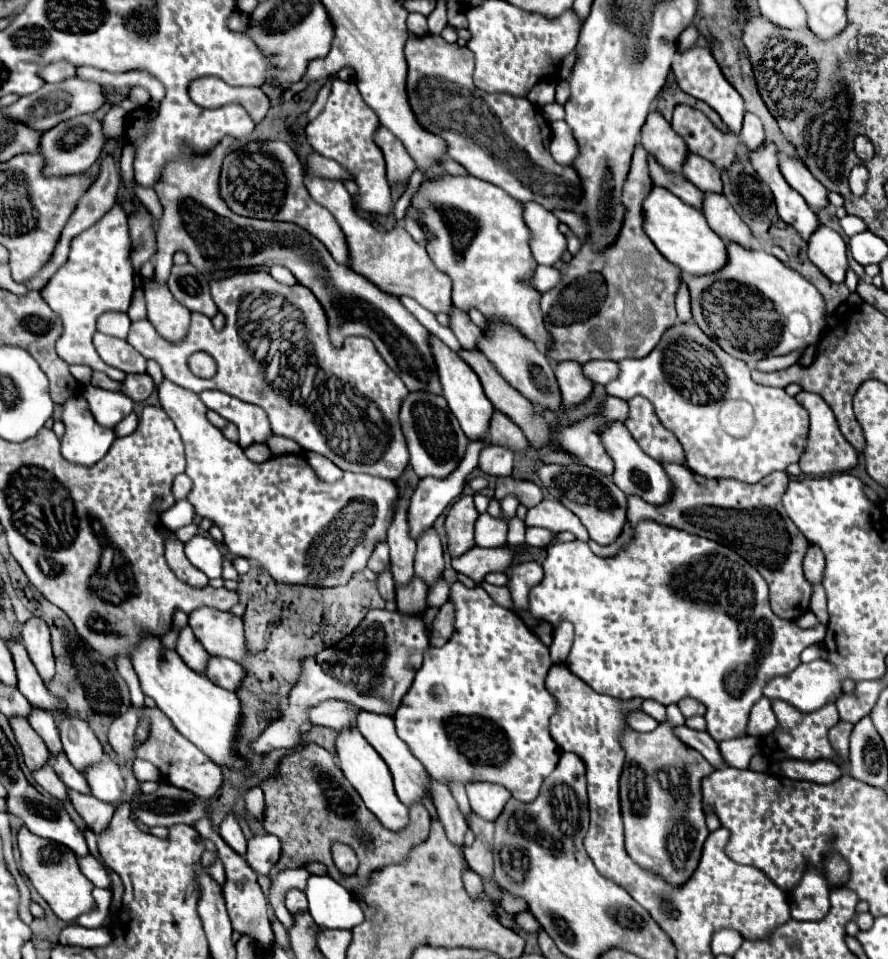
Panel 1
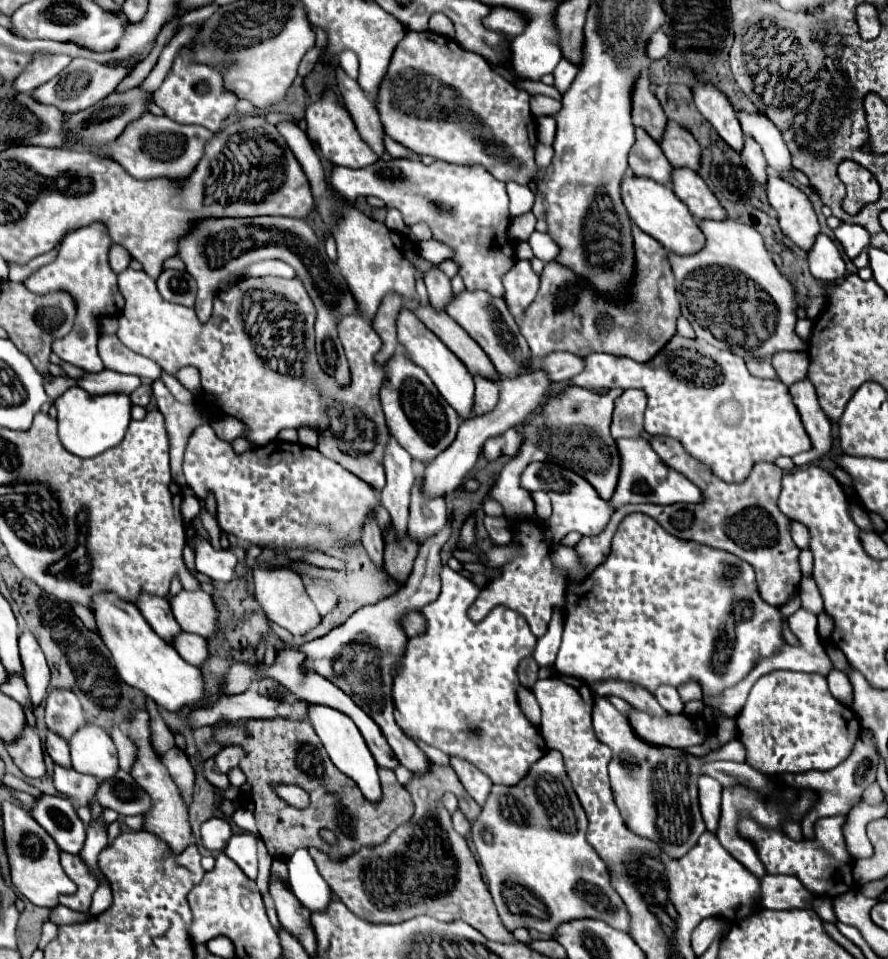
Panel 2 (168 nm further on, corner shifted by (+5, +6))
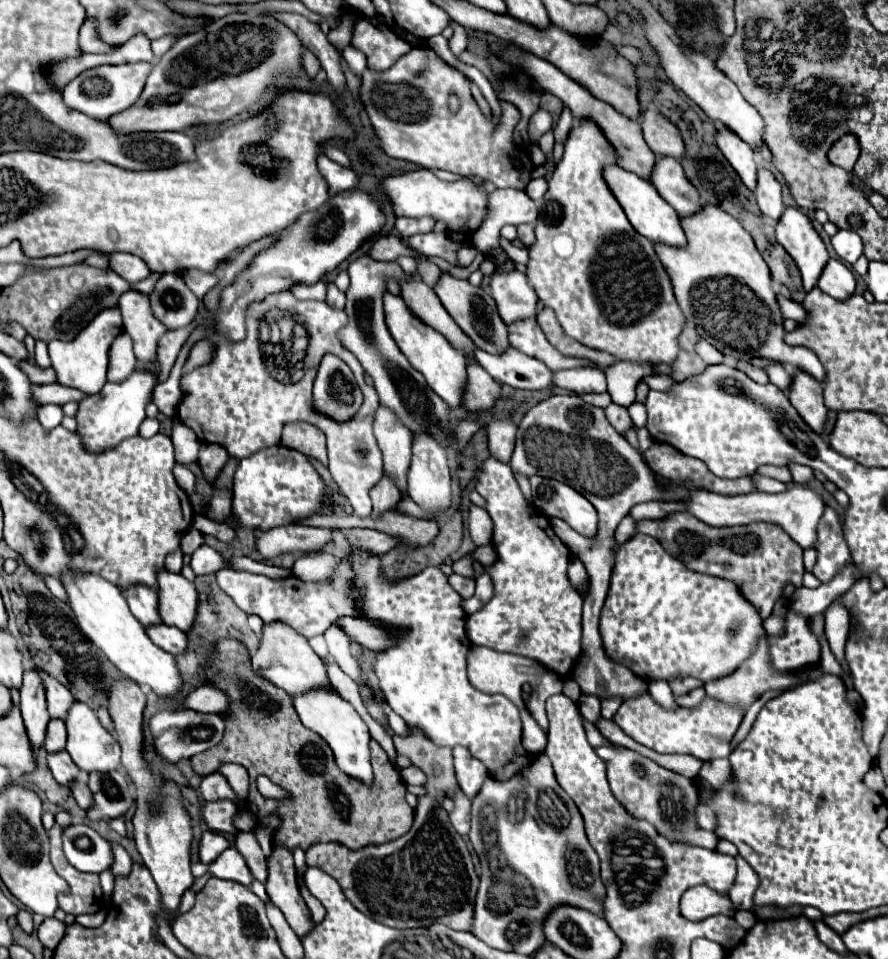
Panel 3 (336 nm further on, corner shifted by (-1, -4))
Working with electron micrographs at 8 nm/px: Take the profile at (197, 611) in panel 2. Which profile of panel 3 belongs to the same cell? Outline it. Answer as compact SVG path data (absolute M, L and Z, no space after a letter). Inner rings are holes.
M164 571L158 577L160 585L160 617L166 625L178 627L188 633L196 621L198 613L198 591L194 583L186 581L182 575Z

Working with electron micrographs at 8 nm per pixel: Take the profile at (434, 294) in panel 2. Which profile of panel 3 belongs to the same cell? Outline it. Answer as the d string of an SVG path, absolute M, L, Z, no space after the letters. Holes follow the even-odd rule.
M414 255L416 257L416 261L420 263L420 267L418 267L418 271L420 271L420 277L422 277L422 281L428 285L428 287L436 287L436 283L440 281L440 277L442 277L442 269L436 265L436 263L432 263L432 261L428 261L428 259L424 259L424 257L418 257L418 255Z

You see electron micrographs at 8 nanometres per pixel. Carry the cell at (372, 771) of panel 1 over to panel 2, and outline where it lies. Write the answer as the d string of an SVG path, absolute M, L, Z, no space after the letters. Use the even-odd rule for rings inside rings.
M308 705L308 721L314 727L316 735L320 737L330 761L350 779L356 781L356 785L360 787L360 791L364 793L366 799L370 799L372 803L376 803L382 797L382 787L380 787L380 779L378 779L378 767L374 757L370 755L370 751L366 751L366 743L358 731L358 727L354 725L354 721L344 715L342 711L334 711L332 707L326 705Z

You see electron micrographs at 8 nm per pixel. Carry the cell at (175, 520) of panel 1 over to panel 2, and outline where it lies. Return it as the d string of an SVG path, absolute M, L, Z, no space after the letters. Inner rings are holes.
M184 497L182 501L182 517L186 523L190 523L200 513L200 501L196 497Z

